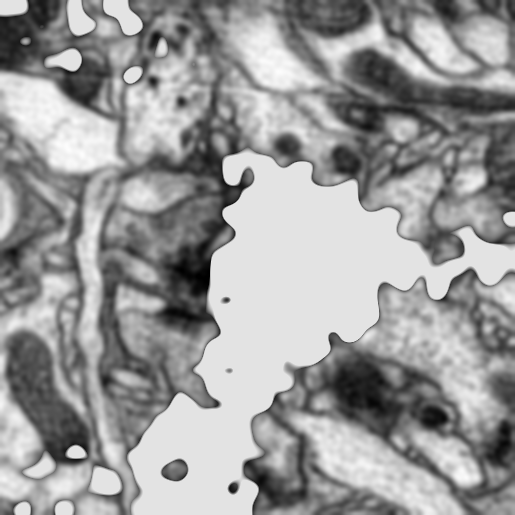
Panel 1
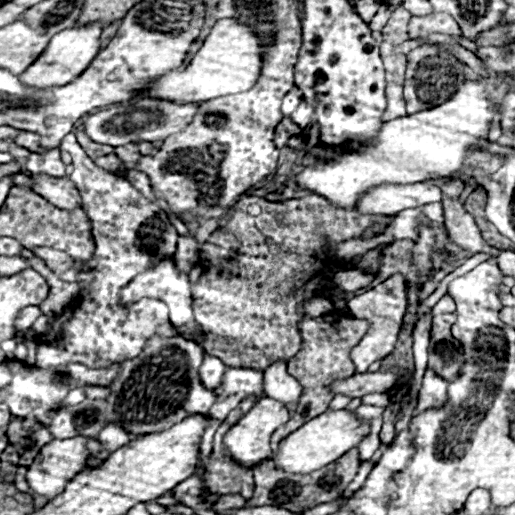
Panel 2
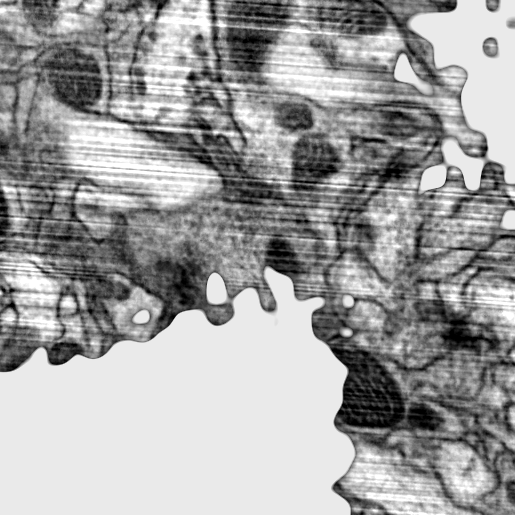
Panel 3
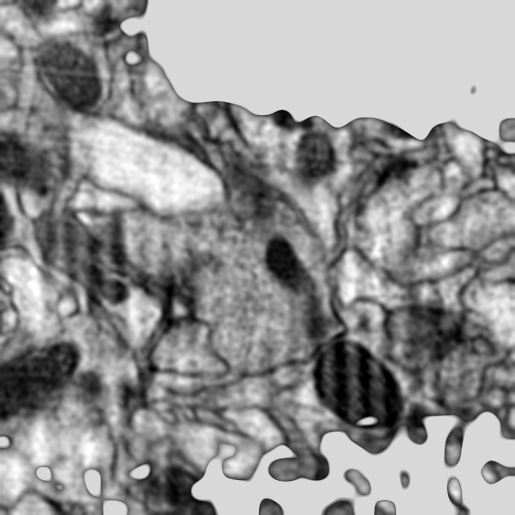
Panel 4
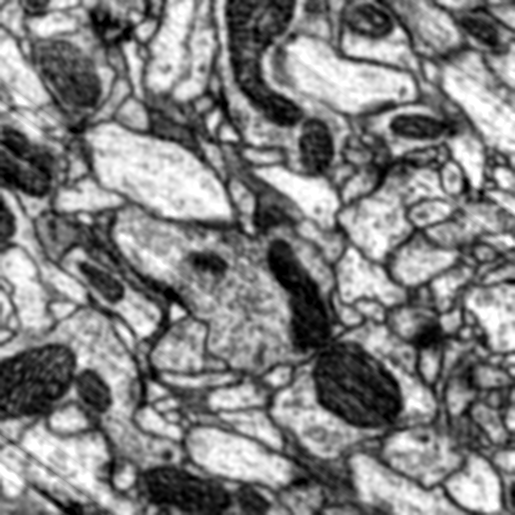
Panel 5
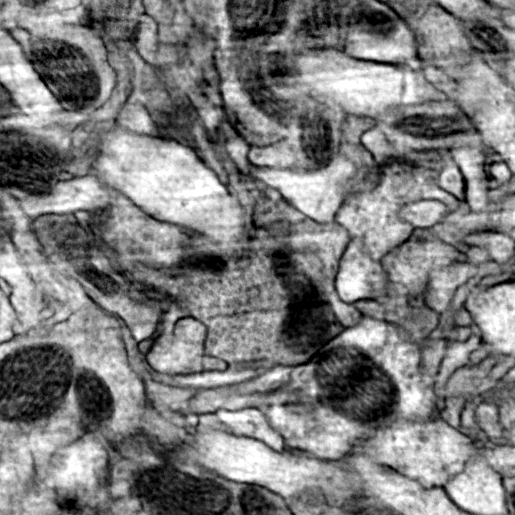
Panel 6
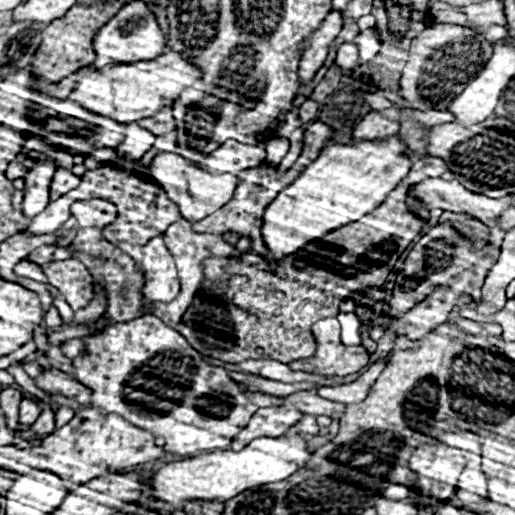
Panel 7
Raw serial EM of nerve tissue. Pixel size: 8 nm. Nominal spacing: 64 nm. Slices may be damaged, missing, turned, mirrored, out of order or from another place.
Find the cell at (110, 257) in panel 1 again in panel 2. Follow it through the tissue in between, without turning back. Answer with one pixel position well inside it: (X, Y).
(351, 280)

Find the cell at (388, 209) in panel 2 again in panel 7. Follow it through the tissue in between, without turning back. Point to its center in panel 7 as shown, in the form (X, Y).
(450, 196)

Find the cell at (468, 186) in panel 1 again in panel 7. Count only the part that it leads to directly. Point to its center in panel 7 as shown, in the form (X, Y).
(99, 215)

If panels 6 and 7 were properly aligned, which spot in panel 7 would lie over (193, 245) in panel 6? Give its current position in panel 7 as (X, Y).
(321, 245)

